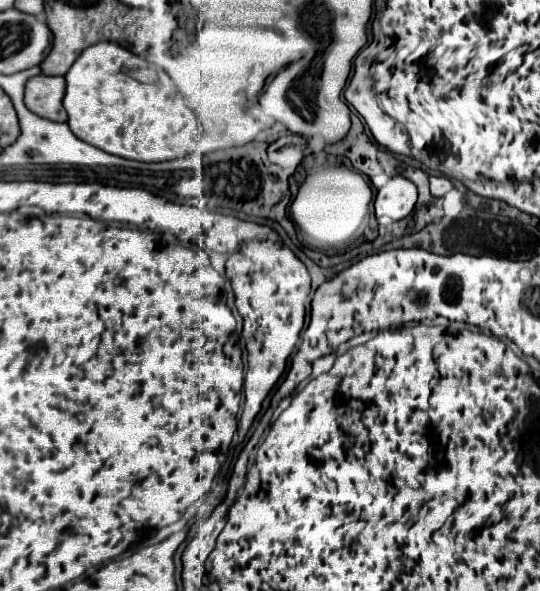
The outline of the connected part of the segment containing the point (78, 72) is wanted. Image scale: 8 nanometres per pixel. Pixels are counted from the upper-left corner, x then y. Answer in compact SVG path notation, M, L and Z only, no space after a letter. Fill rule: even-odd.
M112 42L88 46L64 76L70 130L80 140L128 160L166 162L188 156L198 130L194 112L166 72L160 72L156 82L144 84L126 74L132 68L150 68L150 64Z

